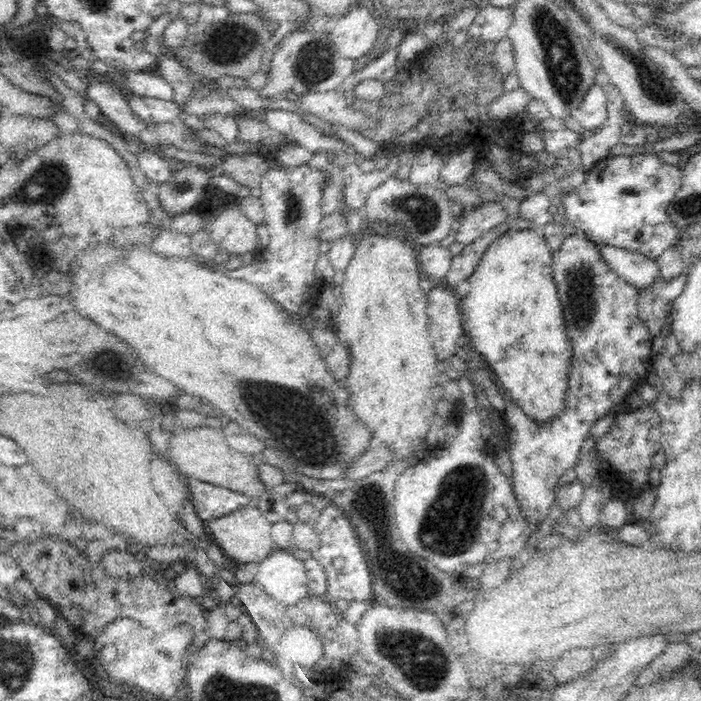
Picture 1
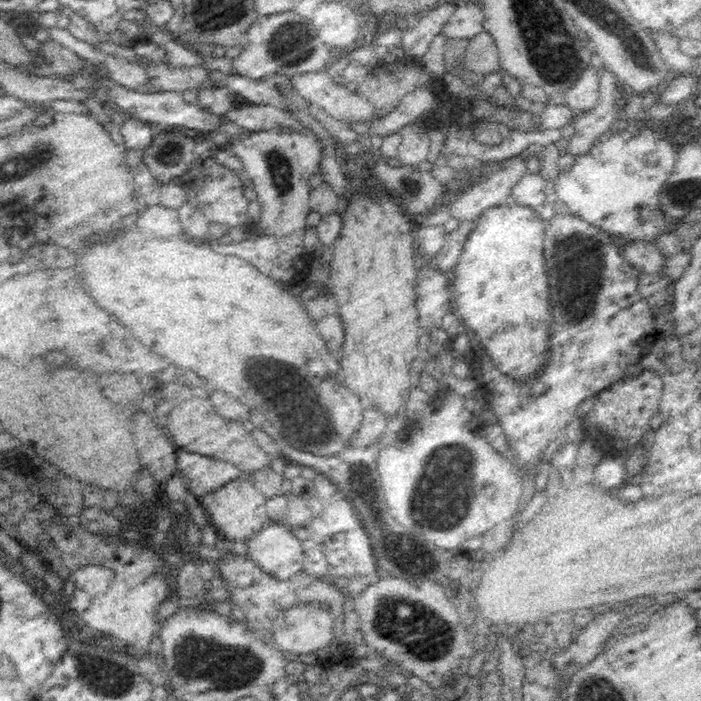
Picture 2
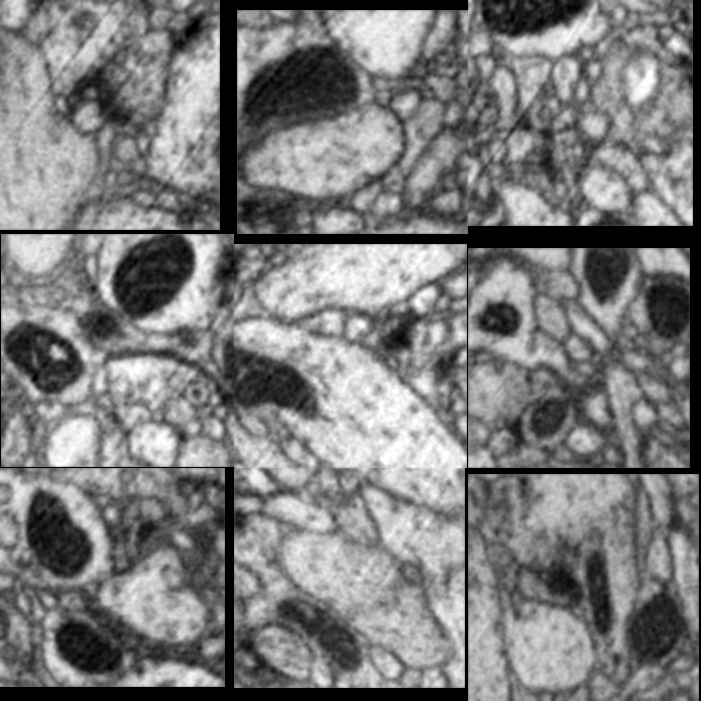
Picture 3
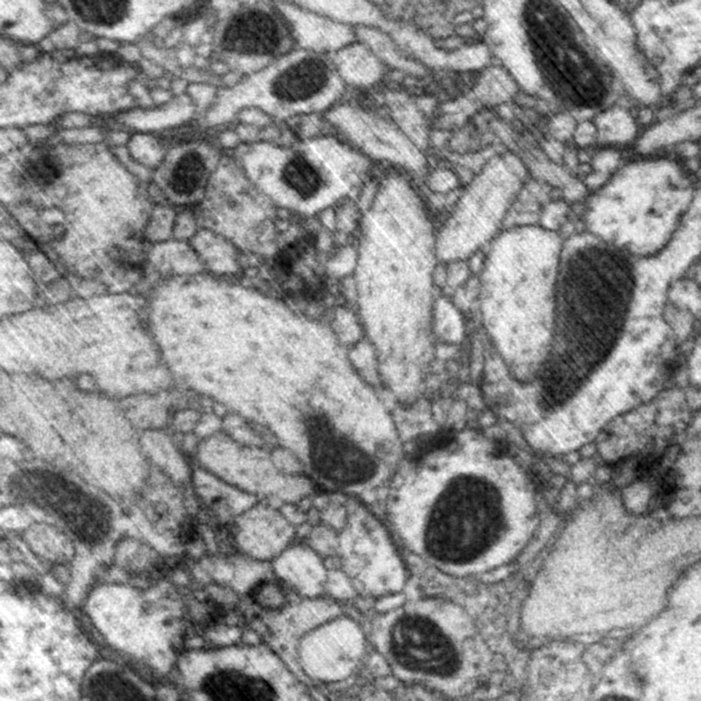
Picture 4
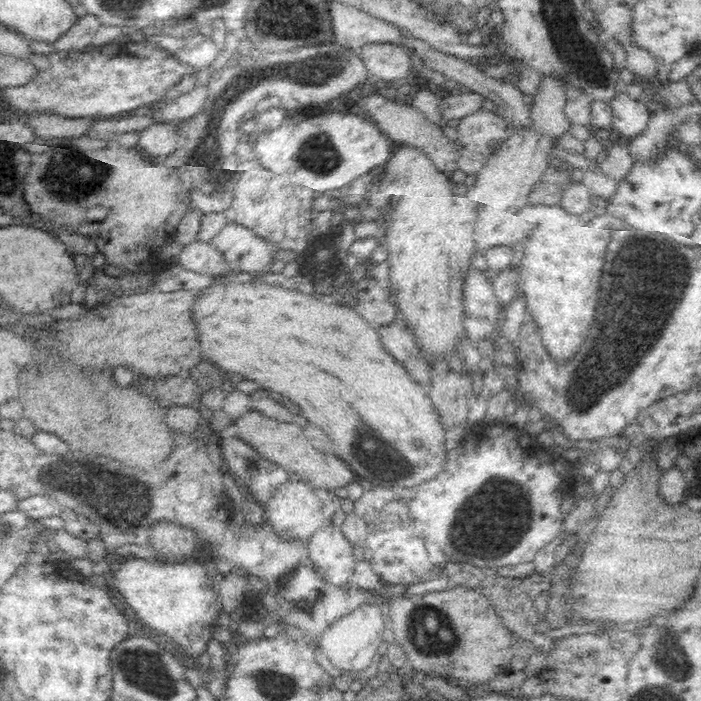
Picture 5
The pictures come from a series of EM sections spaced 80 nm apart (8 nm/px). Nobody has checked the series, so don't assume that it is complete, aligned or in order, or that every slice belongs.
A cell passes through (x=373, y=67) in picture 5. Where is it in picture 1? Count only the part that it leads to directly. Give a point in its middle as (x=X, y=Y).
(x=356, y=32)

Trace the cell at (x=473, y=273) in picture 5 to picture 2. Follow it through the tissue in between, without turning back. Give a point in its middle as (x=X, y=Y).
(x=434, y=297)

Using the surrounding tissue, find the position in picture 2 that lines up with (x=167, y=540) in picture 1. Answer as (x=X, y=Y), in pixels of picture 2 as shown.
(x=141, y=498)

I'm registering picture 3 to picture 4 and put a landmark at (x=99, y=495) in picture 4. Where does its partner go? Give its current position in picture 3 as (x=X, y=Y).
(x=309, y=589)

